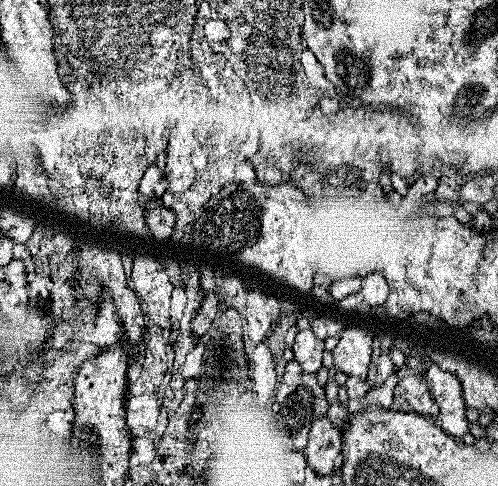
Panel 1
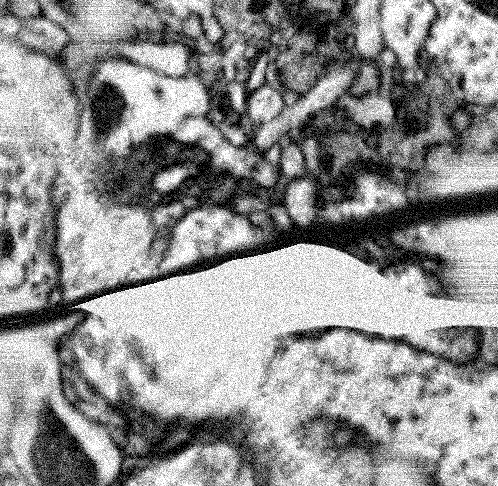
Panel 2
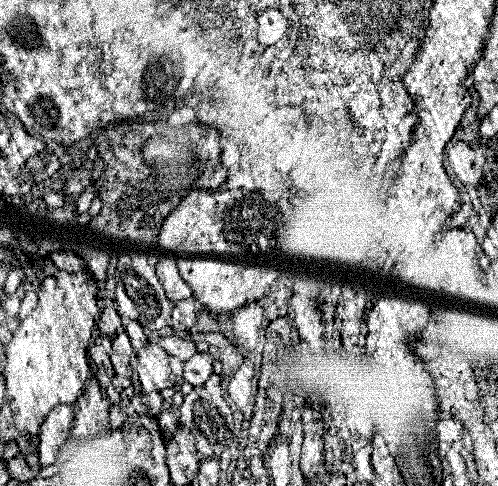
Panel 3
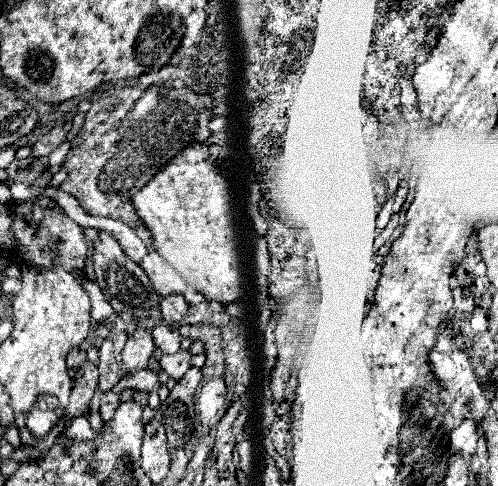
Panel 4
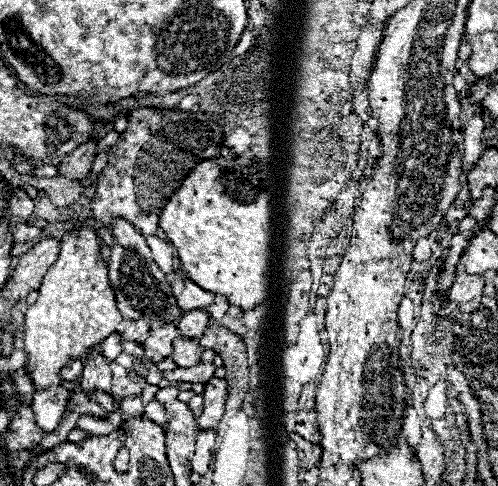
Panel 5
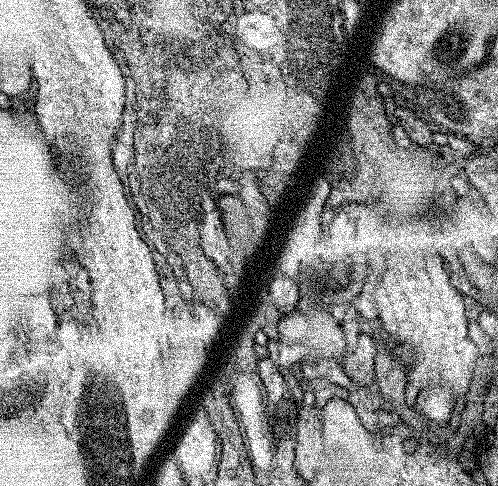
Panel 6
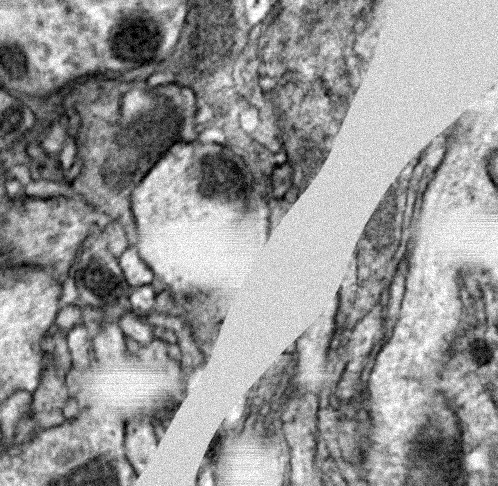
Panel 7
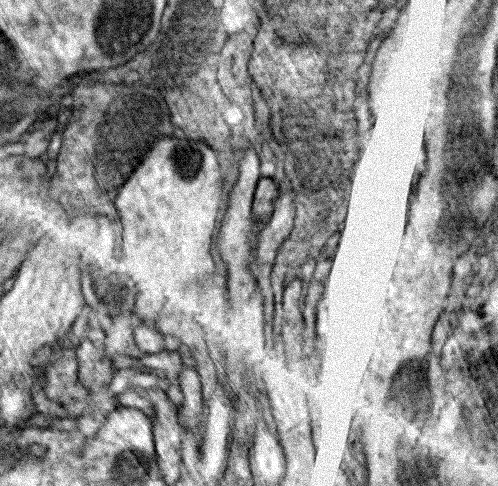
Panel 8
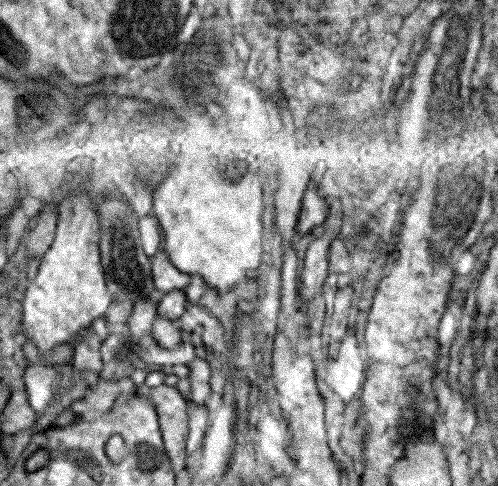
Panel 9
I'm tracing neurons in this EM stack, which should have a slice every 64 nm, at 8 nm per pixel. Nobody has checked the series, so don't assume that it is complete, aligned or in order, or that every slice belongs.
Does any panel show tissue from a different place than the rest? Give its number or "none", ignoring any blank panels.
2

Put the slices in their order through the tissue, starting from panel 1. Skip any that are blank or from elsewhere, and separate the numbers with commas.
1, 3, 7, 4, 6, 8, 5, 9

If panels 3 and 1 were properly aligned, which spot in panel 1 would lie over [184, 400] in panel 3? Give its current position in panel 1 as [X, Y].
[323, 381]

